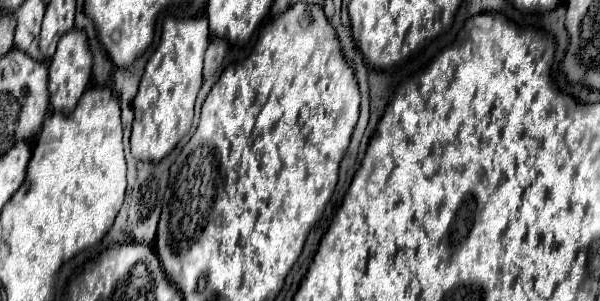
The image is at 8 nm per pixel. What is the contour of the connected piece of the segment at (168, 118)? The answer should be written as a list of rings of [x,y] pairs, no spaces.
[[[170,16],[169,20],[161,26],[161,40],[153,56],[149,58],[139,92],[133,102],[133,128],[131,128],[131,152],[137,160],[149,160],[149,162],[161,162],[175,146],[177,142],[189,132],[193,122],[193,106],[197,92],[201,88],[201,70],[203,70],[203,56],[209,46],[209,28],[205,16],[191,16],[191,18],[177,18]]]

